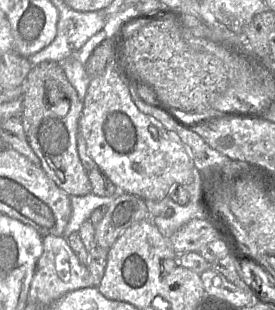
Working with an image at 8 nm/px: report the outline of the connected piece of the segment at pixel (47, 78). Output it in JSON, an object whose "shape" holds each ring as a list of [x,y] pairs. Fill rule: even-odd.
{"shape":[[[44,61],[32,66],[23,83],[22,111],[20,119],[29,145],[40,159],[41,167],[47,176],[69,196],[84,196],[92,192],[88,172],[84,168],[77,148],[79,120],[84,101],[68,81],[61,63]],[[57,86],[69,101],[69,112],[64,117],[57,116],[50,109],[48,89]]]}

